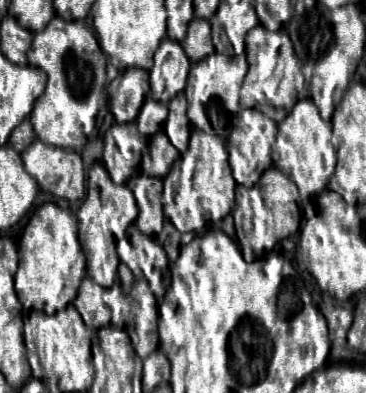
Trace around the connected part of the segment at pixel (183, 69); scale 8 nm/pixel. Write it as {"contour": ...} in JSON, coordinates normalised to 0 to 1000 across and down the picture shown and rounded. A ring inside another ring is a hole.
{"contour":[[[448,97],[421,137],[421,168],[410,178],[415,249],[437,260],[464,260],[508,224],[514,178],[519,153],[508,148],[497,117],[475,102]]]}

